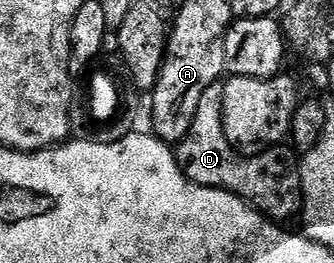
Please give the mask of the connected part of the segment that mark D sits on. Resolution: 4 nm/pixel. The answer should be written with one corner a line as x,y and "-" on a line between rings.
221,81
212,84
200,96
200,104
196,108
196,116
192,120
192,128
188,128
188,136
184,136
182,142
177,143
176,157
178,166
184,172
188,181
195,182
197,186
207,186
217,190
227,190
237,198
249,202
259,214
265,214
271,222
286,224
290,217
297,215
302,208
302,171
300,169
300,158
297,153
282,154
278,162
273,158
273,153
263,152
261,154
245,155
239,154
234,149
228,136
224,132
224,85

